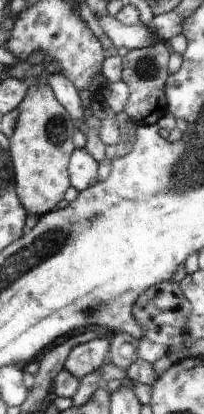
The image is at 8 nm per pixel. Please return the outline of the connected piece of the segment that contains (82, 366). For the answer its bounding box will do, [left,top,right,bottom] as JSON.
[65,334,111,379]

